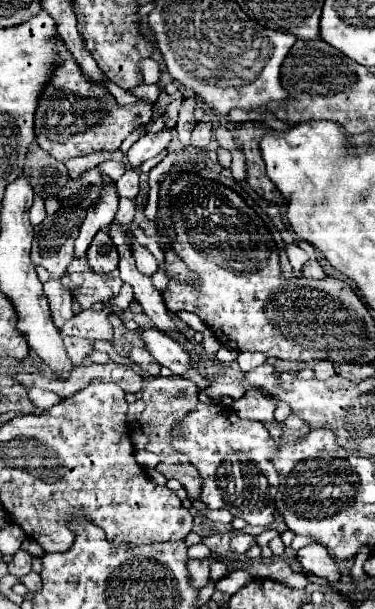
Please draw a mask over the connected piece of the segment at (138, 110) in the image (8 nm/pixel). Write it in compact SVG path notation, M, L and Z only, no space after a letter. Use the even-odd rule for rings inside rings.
M56 38L56 48L64 58L64 64L58 66L52 74L48 88L42 92L38 110L36 110L36 142L56 160L68 160L76 156L86 156L100 150L118 150L122 140L138 126L150 122L152 106L144 100L138 100L130 106L118 106L114 96L98 86L90 84L76 60L70 56L60 38Z

